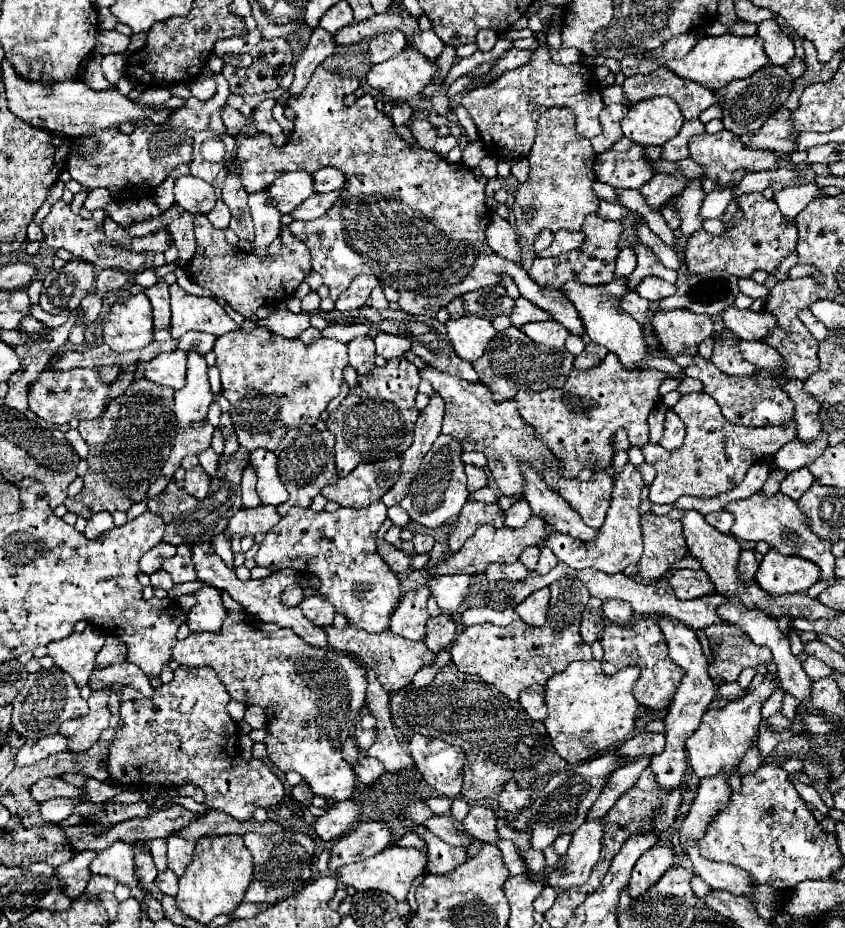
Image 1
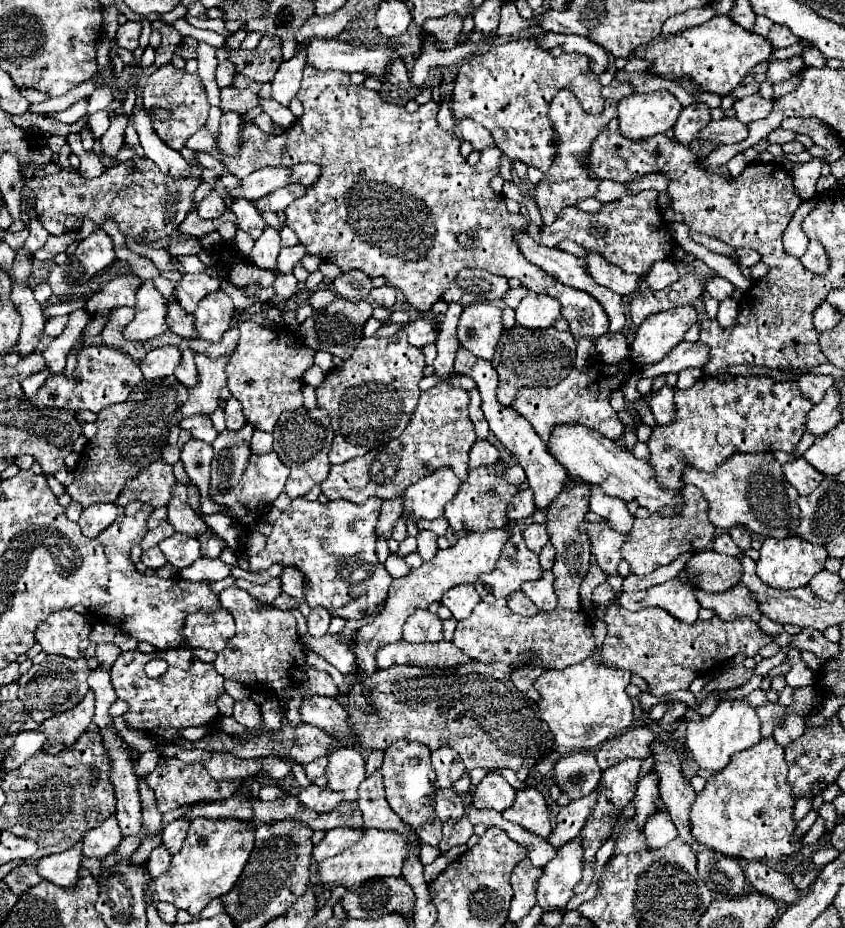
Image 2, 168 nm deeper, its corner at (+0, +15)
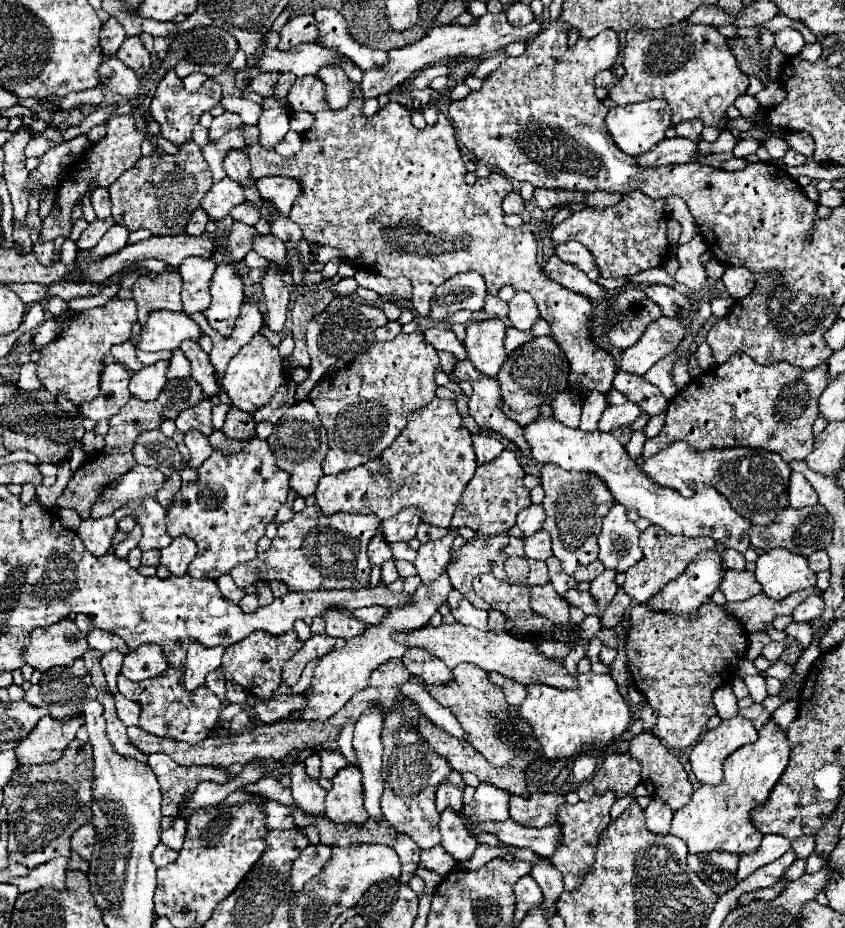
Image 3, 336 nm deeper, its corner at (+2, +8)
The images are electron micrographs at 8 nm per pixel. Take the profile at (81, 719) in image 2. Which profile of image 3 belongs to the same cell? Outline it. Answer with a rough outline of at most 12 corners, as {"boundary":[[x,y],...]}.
{"boundary":[[82,714],[44,716],[18,744],[20,764],[50,764],[76,738]]}

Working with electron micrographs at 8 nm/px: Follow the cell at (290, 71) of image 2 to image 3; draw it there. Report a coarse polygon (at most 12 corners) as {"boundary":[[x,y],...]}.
{"boundary":[[276,96],[264,98],[260,144],[272,148],[290,130]]}

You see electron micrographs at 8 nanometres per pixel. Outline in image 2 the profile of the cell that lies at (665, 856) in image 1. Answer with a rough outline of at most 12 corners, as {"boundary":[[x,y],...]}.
{"boundary":[[664,809],[646,821],[646,843],[658,849],[678,831]]}

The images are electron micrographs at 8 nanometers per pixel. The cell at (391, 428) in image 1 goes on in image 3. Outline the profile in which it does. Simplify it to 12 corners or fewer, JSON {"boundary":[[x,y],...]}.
{"boundary":[[422,332],[374,342],[308,396],[324,474],[378,458],[436,396]]}

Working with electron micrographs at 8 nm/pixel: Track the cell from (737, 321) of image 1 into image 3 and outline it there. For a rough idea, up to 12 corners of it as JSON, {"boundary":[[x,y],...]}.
{"boundary":[[700,234],[676,244],[680,270],[674,280],[696,292],[712,292],[700,254],[708,246]]}

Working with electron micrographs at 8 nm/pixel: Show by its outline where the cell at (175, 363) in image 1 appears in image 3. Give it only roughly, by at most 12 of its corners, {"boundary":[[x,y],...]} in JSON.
{"boundary":[[168,360],[144,366],[130,380],[132,396],[154,400],[168,382]]}

